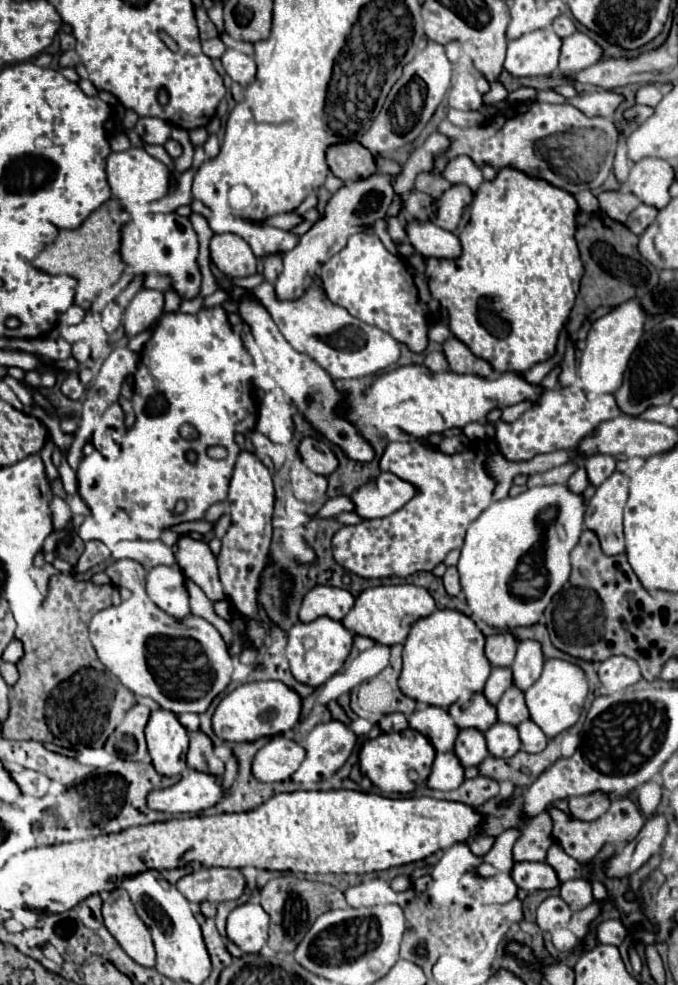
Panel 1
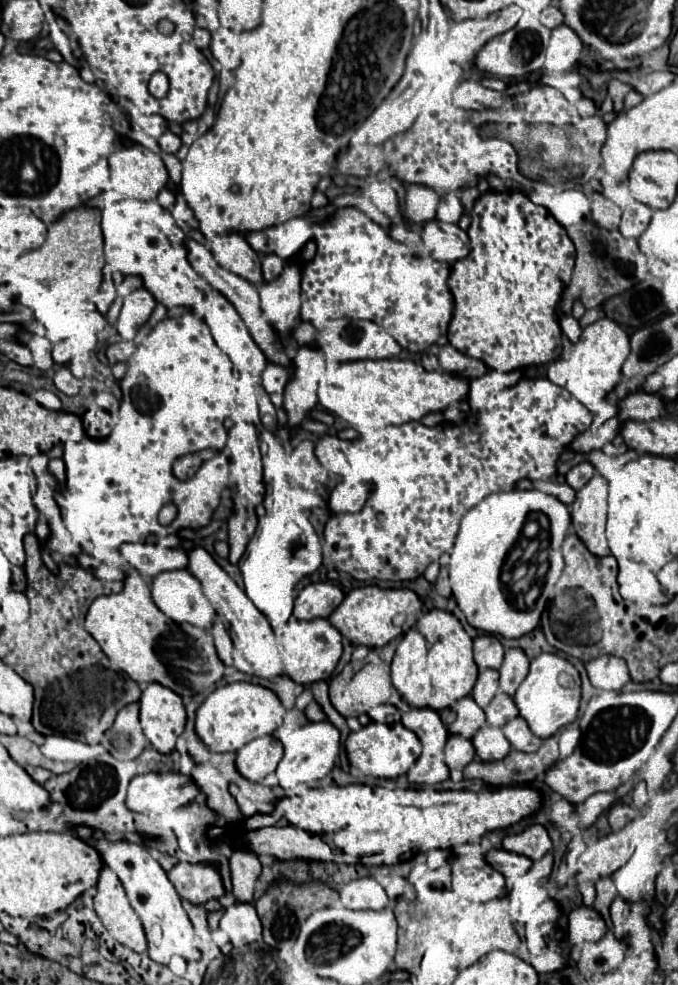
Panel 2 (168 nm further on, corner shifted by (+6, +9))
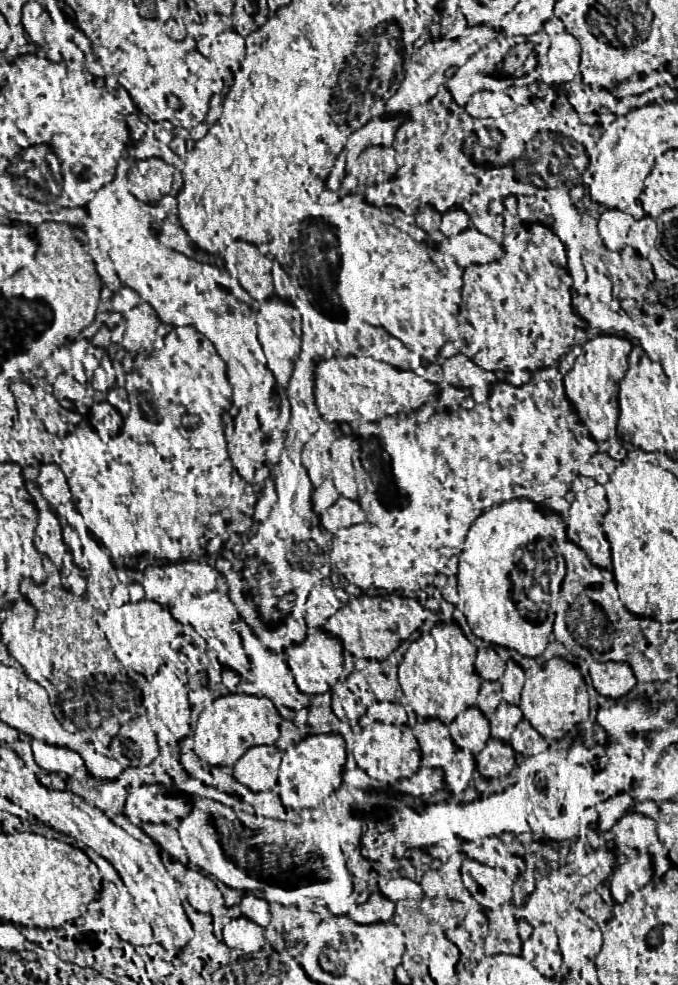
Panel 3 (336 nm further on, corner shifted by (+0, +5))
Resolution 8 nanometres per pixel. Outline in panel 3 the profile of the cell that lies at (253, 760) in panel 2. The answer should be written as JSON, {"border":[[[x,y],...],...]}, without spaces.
{"border":[[[253,746],[231,768],[233,780],[249,792],[271,790],[275,786],[275,774],[281,762],[281,750],[277,746]]]}

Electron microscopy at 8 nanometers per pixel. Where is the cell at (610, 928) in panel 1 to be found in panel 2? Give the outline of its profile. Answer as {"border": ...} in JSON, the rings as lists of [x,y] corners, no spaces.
{"border":[[[575,908],[569,914],[569,926],[567,926],[567,940],[571,946],[579,946],[583,942],[595,942],[605,934],[607,926],[599,912],[593,908]]]}

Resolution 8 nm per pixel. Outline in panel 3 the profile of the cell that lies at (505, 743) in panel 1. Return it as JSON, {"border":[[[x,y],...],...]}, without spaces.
{"border":[[[489,740],[485,748],[475,754],[477,774],[481,778],[501,778],[515,768],[515,752],[507,742]]]}

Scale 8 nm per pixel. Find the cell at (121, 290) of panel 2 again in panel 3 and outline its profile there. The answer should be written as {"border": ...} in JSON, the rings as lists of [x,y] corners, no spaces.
{"border":[[[119,288],[119,290],[115,292],[109,308],[115,310],[115,312],[127,312],[127,310],[131,310],[131,308],[137,306],[137,304],[139,304],[139,296],[137,296],[133,290],[129,290],[129,288]]]}

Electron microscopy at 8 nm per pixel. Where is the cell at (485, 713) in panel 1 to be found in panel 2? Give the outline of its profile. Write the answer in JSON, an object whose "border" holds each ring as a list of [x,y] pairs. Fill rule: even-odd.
{"border":[[[471,696],[457,700],[451,708],[441,712],[441,720],[445,722],[445,728],[449,734],[459,734],[463,738],[473,738],[473,734],[485,724],[485,712],[475,704]],[[455,710],[455,720],[453,720]]]}

